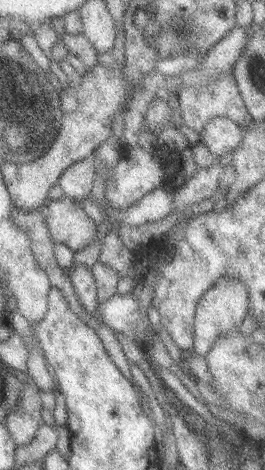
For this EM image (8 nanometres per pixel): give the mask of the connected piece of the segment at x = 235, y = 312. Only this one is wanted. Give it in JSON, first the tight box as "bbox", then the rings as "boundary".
{"bbox":[192,278,247,356],"boundary":[[[220,278],[209,287],[196,302],[192,326],[192,354],[204,356],[216,338],[230,330],[236,330],[245,318],[247,310],[247,290],[234,278]]]}

